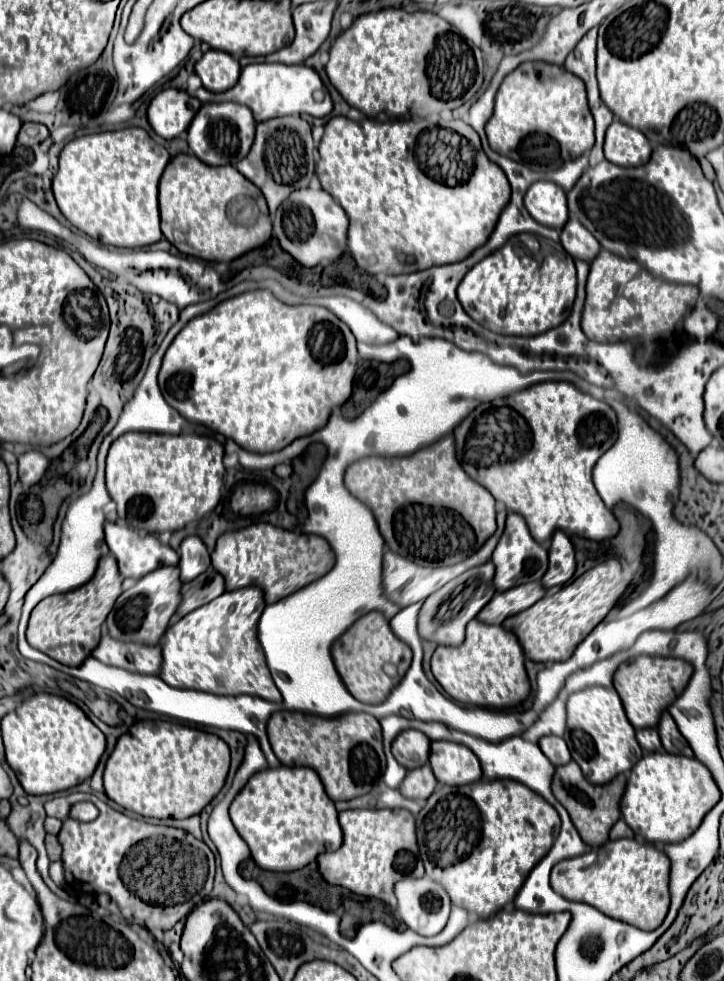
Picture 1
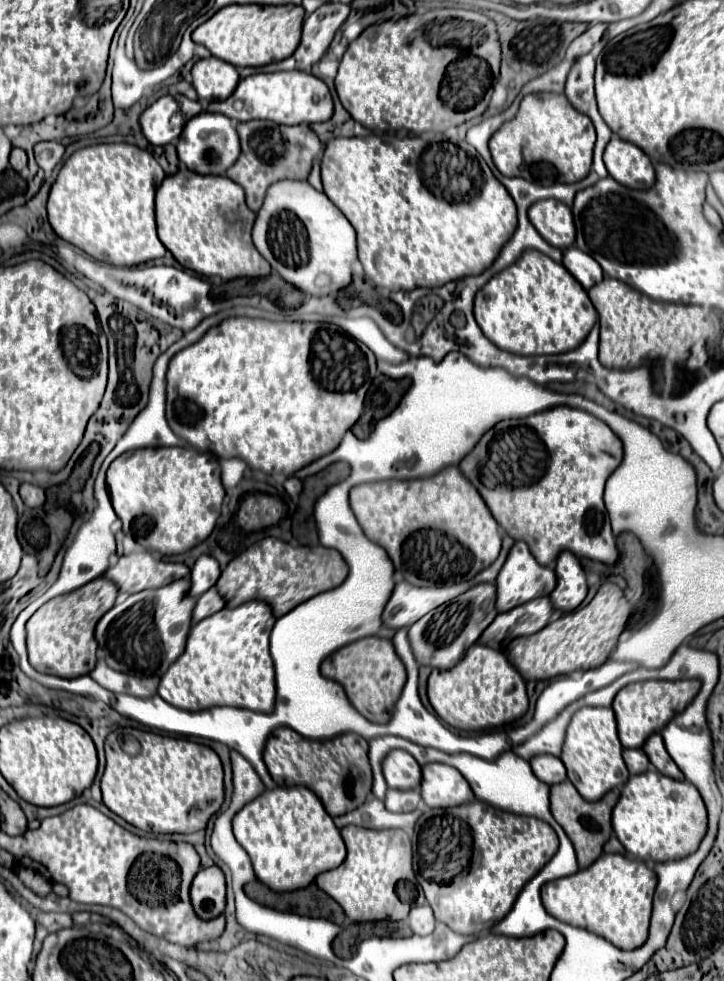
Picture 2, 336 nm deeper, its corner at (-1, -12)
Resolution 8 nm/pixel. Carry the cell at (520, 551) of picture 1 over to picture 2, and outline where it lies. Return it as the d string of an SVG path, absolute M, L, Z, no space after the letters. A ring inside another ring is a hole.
M515 541L503 569L497 575L497 611L509 611L535 597L549 595L555 587L555 571L541 567L525 541Z

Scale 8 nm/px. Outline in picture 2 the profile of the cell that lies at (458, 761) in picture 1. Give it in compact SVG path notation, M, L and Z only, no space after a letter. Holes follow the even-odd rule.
M427 763L423 767L421 797L429 807L455 807L475 799L467 779L445 763Z

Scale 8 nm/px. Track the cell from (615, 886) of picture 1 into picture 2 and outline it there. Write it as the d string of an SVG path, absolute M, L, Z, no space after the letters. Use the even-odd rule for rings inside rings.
M603 853L591 867L545 883L541 889L541 899L547 913L555 919L589 929L619 949L637 949L649 937L655 885L657 875L643 861Z

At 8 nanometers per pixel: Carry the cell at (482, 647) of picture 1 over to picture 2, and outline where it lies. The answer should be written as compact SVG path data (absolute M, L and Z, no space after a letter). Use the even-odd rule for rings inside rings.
M475 643L451 669L433 669L429 675L429 701L435 713L455 729L479 731L507 725L527 711L525 681L507 657L487 645Z

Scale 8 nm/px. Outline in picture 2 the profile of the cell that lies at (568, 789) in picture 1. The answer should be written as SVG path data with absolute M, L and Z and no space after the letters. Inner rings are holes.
M565 781L565 783L559 783L557 787L551 787L551 813L553 813L555 821L569 835L569 839L577 851L577 859L579 859L581 869L595 863L595 859L603 853L603 845L607 843L607 839L611 837L611 831L613 831L611 811L615 807L617 799L619 799L619 789L611 789L609 795L605 795L603 799L589 803L579 795L579 791L575 789L575 785L571 781Z

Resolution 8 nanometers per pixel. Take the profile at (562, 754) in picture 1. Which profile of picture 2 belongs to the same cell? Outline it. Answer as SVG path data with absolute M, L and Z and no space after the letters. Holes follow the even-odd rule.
M535 755L531 759L531 767L533 773L547 785L555 785L555 783L563 783L567 779L567 771L565 765L559 757L553 755Z

